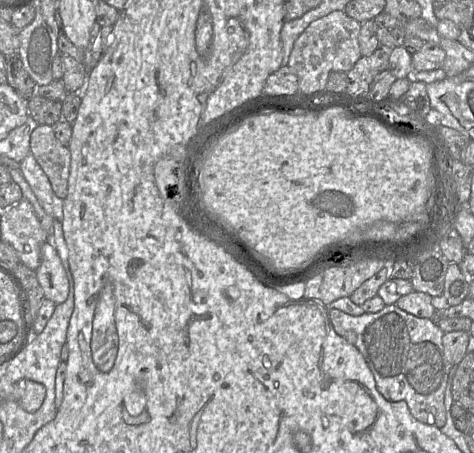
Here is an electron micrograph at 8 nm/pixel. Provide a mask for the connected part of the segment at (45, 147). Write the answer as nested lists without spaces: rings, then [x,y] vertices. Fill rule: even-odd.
[[[38,125],[30,136],[30,151],[46,173],[56,196],[65,199],[71,159],[68,146],[61,145],[51,125]]]

